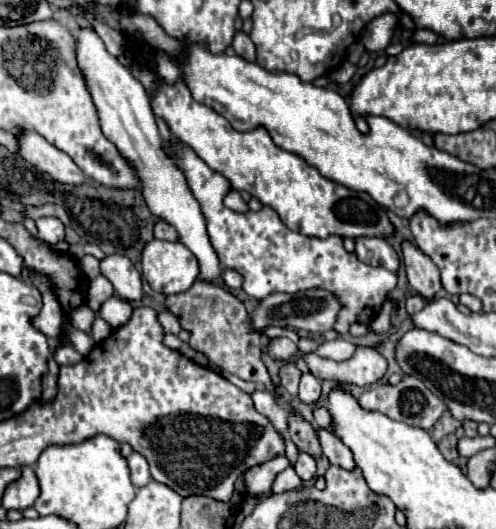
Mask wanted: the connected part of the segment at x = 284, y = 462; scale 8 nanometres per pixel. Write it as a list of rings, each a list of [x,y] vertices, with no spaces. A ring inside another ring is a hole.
[[[277,456],[265,464],[259,464],[259,466],[253,466],[245,472],[245,486],[247,486],[247,494],[251,498],[257,498],[257,500],[265,500],[269,498],[273,492],[271,492],[271,486],[273,486],[273,480],[279,472],[283,472],[285,468],[289,466],[289,460],[285,456]]]

